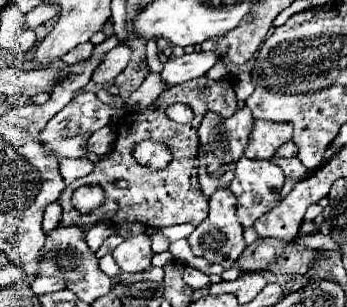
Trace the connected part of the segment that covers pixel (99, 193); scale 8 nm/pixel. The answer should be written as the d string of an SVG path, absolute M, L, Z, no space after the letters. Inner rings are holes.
M86 184L80 186L78 190L74 190L72 194L72 206L80 212L80 214L90 214L92 210L96 210L98 206L102 206L106 200L106 192L102 186L98 184Z

